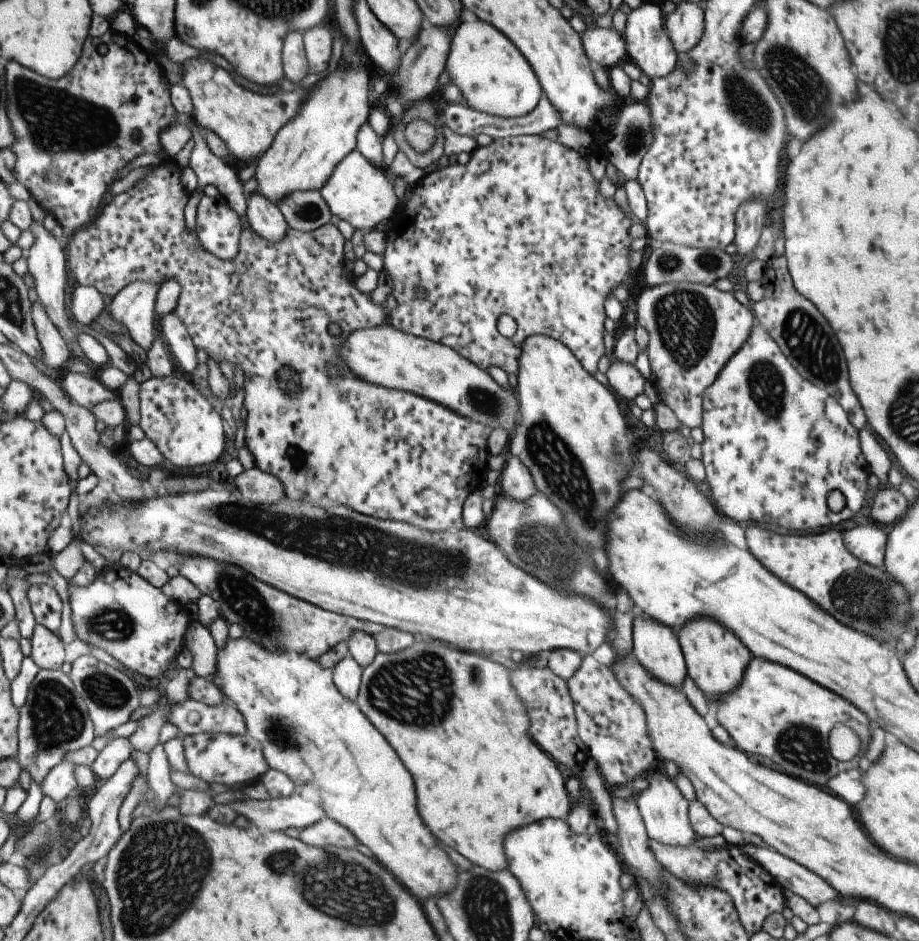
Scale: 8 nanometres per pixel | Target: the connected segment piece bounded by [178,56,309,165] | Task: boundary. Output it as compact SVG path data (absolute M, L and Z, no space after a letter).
M201 56L185 61L178 64L178 77L191 99L191 118L199 127L217 134L227 146L229 154L247 165L255 163L269 148L275 132L297 114L309 92L307 89L297 88L291 92L277 90L270 94L260 94L237 84L225 69Z

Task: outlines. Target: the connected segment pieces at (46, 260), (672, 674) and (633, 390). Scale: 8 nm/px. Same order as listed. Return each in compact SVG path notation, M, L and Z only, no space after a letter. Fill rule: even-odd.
M31 218L31 224L29 224L27 230L33 234L33 244L27 249L27 254L29 254L26 258L27 270L33 279L39 304L43 306L47 318L53 322L53 326L57 328L61 338L65 340L70 358L82 360L84 354L77 344L76 332L71 328L67 314L65 314L65 284L67 284L69 275L65 272L66 260L64 250L59 246L57 238L44 228L43 220L35 221Z
M638 615L632 618L632 634L633 646L631 646L631 650L633 650L635 660L641 664L641 668L651 678L655 678L657 682L667 684L667 686L673 686L673 688L677 688L677 686L681 688L687 681L685 678L686 666L682 652L679 650L679 644L673 638L671 630L667 626L661 626L661 624L653 624L651 618L645 620Z
M615 360L608 366L605 377L614 394L625 400L633 400L645 388L643 376L637 372L633 364L627 362Z

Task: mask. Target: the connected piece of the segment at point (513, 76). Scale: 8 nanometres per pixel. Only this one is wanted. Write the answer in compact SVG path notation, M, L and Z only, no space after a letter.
M462 11L463 18L450 40L444 68L450 82L457 86L465 104L480 113L501 118L517 118L532 112L539 102L542 90L537 77L527 66L521 53L507 36L489 23L471 18Z

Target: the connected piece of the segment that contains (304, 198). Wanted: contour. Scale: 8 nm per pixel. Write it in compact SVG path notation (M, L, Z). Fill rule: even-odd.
M315 190L291 192L277 204L277 210L289 228L301 232L309 232L327 224L332 215Z

